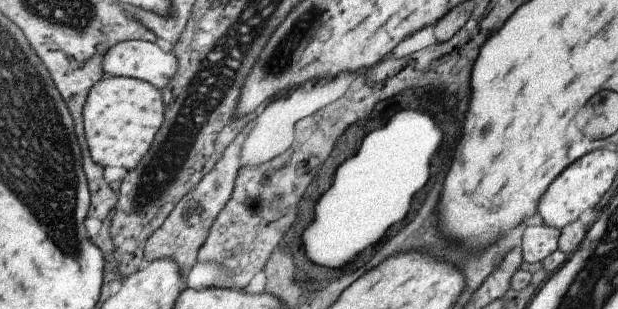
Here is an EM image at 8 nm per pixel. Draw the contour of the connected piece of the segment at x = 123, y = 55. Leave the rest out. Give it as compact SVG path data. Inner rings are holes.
M126 40L108 49L101 66L104 73L108 73L108 75L136 78L151 83L160 90L176 73L177 57L172 51L164 52L155 42L149 42L148 40Z

